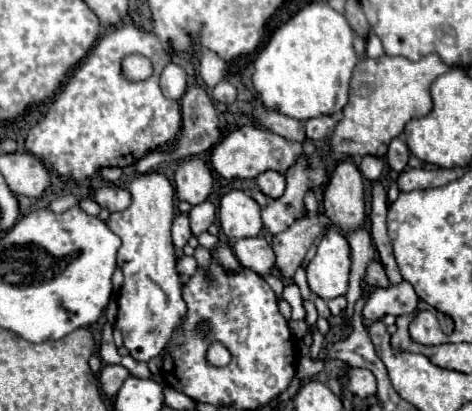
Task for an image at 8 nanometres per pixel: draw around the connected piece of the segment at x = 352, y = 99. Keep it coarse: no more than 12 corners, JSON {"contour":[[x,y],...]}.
{"contour":[[437,54],[363,58],[331,148],[387,154],[431,112]]}

